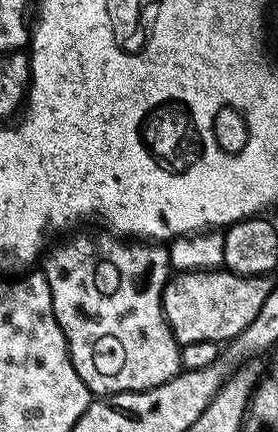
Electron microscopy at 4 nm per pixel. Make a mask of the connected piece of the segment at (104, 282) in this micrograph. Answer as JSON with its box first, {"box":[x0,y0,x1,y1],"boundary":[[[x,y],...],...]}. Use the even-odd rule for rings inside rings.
{"box":[43,232,182,395],"boundary":[[[112,232],[77,234],[70,242],[48,251],[43,273],[51,288],[53,315],[69,348],[69,359],[87,384],[90,395],[120,394],[122,390],[150,390],[182,371],[181,346],[165,322],[161,297],[171,277],[169,252],[149,240],[126,240]]]}

